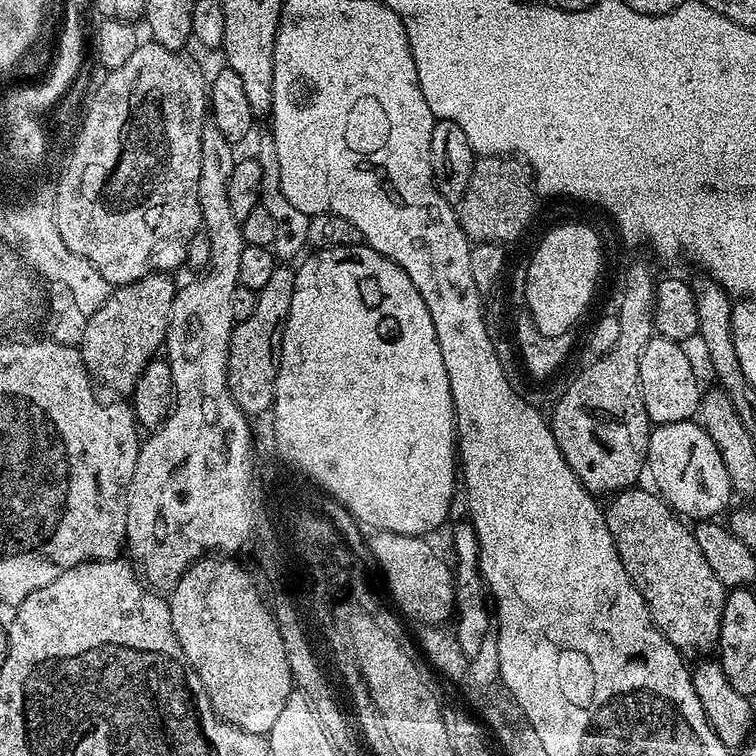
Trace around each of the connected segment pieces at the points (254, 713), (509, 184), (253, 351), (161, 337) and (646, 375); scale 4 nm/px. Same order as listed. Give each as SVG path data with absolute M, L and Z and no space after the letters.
M202 556L180 576L168 596L171 625L186 660L203 682L211 706L228 724L267 735L294 690L285 642L273 611L256 594L249 574L228 556Z
M480 156L470 186L466 186L466 194L458 205L460 225L472 242L500 244L504 240L516 240L531 222L536 200L534 176L525 163L511 156Z
M278 266L274 274L270 274L270 282L266 282L266 286L260 288L254 314L250 314L250 318L239 321L232 329L228 347L228 389L232 391L236 405L245 414L267 413L276 396L282 338L290 314L290 298L294 298L295 277L295 267Z
M155 272L146 278L138 278L129 284L122 284L111 289L109 296L102 306L99 306L87 317L84 326L84 332L79 336L78 347L80 352L88 352L88 348L92 348L92 344L152 344L152 348L156 349L159 353L164 348L164 340L168 337L168 327L170 326L170 306L174 306L174 298L176 297L176 289L178 287L177 281L172 281L173 277L167 272Z
M653 335L652 340L646 342L646 350L642 350L640 389L646 414L653 425L690 420L700 411L702 387L696 381L691 358L680 348L683 347L675 340Z

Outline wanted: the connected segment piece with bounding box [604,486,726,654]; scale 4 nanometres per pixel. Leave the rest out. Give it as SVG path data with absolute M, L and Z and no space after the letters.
M633 486L624 489L623 492L615 493L604 508L606 526L622 558L622 566L626 574L630 574L634 586L642 594L650 610L650 618L656 623L656 628L673 646L684 654L708 652L711 648L713 651L720 643L722 610L726 595L724 584L718 582L714 570L710 570L706 557L702 555L702 550L696 541L695 531L677 513L673 512L663 495L655 491L647 492L646 489L640 487Z

